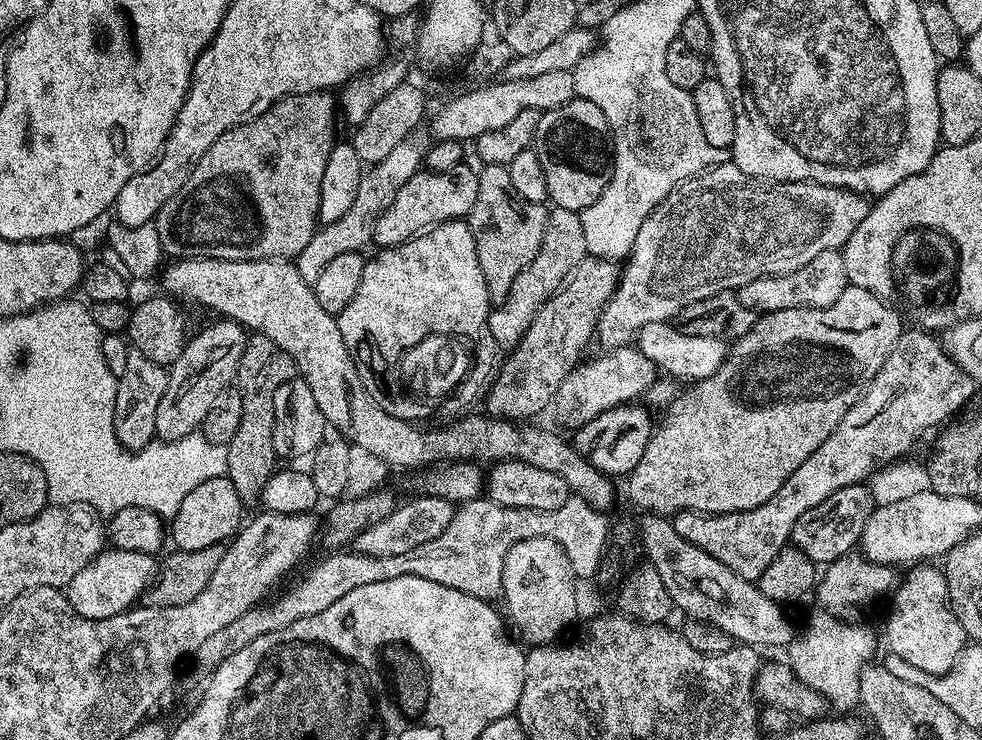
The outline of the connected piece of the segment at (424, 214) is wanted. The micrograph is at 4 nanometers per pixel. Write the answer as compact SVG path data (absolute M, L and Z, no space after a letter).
M457 166L449 172L415 172L394 194L394 202L386 206L382 218L374 226L373 241L380 248L393 248L405 244L429 228L437 224L445 224L447 220L464 220L474 206L474 198L478 198L478 175L471 167Z

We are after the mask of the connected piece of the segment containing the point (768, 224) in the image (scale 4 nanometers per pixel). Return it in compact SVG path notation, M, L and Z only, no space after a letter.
M731 162L717 163L674 189L650 213L646 218L646 222L642 222L642 230L638 230L638 238L634 238L634 246L627 257L626 263L623 265L618 286L611 298L604 304L598 325L598 340L600 338L601 342L605 344L603 347L608 350L623 348L631 345L634 340L634 334L639 334L642 326L650 326L650 322L675 321L683 313L684 308L699 302L699 300L708 299L719 292L738 290L742 286L746 286L746 282L754 282L754 278L790 274L794 270L806 266L806 262L810 262L810 258L818 258L818 254L822 254L822 250L843 249L845 242L850 238L850 234L854 234L858 222L862 222L862 218L866 218L869 207L869 201L863 195L849 192L842 188L830 188L825 184L807 184L806 182L773 184L742 174L742 170L738 170L738 166Z

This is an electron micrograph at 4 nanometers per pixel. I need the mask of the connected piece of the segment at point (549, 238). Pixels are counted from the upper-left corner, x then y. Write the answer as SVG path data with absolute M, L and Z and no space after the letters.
M553 207L549 211L546 234L534 262L530 262L530 266L526 266L526 270L514 278L514 286L503 304L493 307L488 313L486 332L496 339L498 347L511 350L518 346L526 330L530 330L530 322L534 322L538 310L542 310L545 302L563 286L564 279L572 273L574 266L578 266L578 262L587 256L586 233L582 230L580 213Z

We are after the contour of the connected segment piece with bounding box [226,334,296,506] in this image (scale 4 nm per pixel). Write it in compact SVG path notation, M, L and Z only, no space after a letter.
M252 334L245 339L238 379L240 393L244 395L242 398L242 422L238 426L238 434L234 434L232 441L226 445L228 449L228 470L226 475L241 496L241 502L244 506L250 506L254 502L256 504L261 499L263 488L271 479L273 473L277 471L278 457L274 450L274 422L276 421L274 394L278 394L278 386L282 386L287 380L293 379L295 372L296 364L290 358L290 354L286 354L286 350L274 346L274 342L270 342L270 338Z

